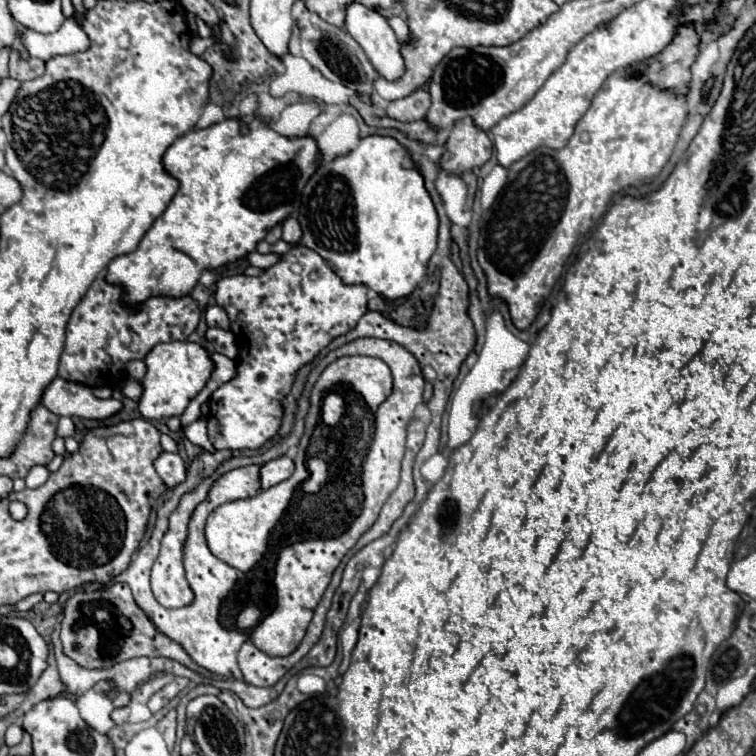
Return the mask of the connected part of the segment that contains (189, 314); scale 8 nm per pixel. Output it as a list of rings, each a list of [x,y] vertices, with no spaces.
[[[98,278],[70,316],[66,328],[66,346],[60,356],[58,376],[96,388],[118,388],[126,380],[126,362],[144,360],[160,342],[186,340],[198,326],[200,308],[190,296],[184,298],[148,298],[136,310],[120,304],[122,288]]]

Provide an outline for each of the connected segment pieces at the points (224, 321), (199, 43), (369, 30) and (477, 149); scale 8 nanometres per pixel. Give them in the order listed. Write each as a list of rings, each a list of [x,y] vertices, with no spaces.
[[[218,305],[208,306],[205,310],[205,319],[208,327],[219,327],[229,330],[229,319],[226,312]]]
[[[194,36],[192,42],[190,42],[190,50],[192,50],[196,56],[200,56],[200,54],[202,54],[206,48],[210,48],[214,42],[216,42],[214,38],[200,38],[200,36]]]
[[[356,2],[350,4],[348,10],[346,10],[346,30],[364,48],[366,56],[372,60],[374,68],[378,70],[378,74],[382,78],[386,78],[386,80],[392,82],[392,80],[398,80],[404,74],[406,66],[404,66],[404,58],[400,54],[402,42],[396,38],[396,34],[390,28],[388,20],[382,18],[376,10],[370,10],[370,8],[366,8],[362,4],[356,4]]]
[[[464,118],[450,130],[446,150],[440,158],[440,170],[450,174],[462,174],[466,170],[480,168],[492,156],[490,138],[478,130],[472,118]]]

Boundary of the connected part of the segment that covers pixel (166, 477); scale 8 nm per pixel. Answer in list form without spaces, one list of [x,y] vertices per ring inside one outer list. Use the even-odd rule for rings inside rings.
[[[162,452],[160,458],[154,462],[154,468],[170,490],[186,480],[186,464],[178,454]]]

